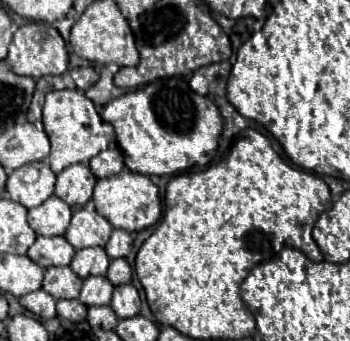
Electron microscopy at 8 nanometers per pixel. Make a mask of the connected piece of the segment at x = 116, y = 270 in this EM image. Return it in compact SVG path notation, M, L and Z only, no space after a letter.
M112 259L106 277L114 283L114 285L124 285L132 279L132 269L126 263L126 259Z

